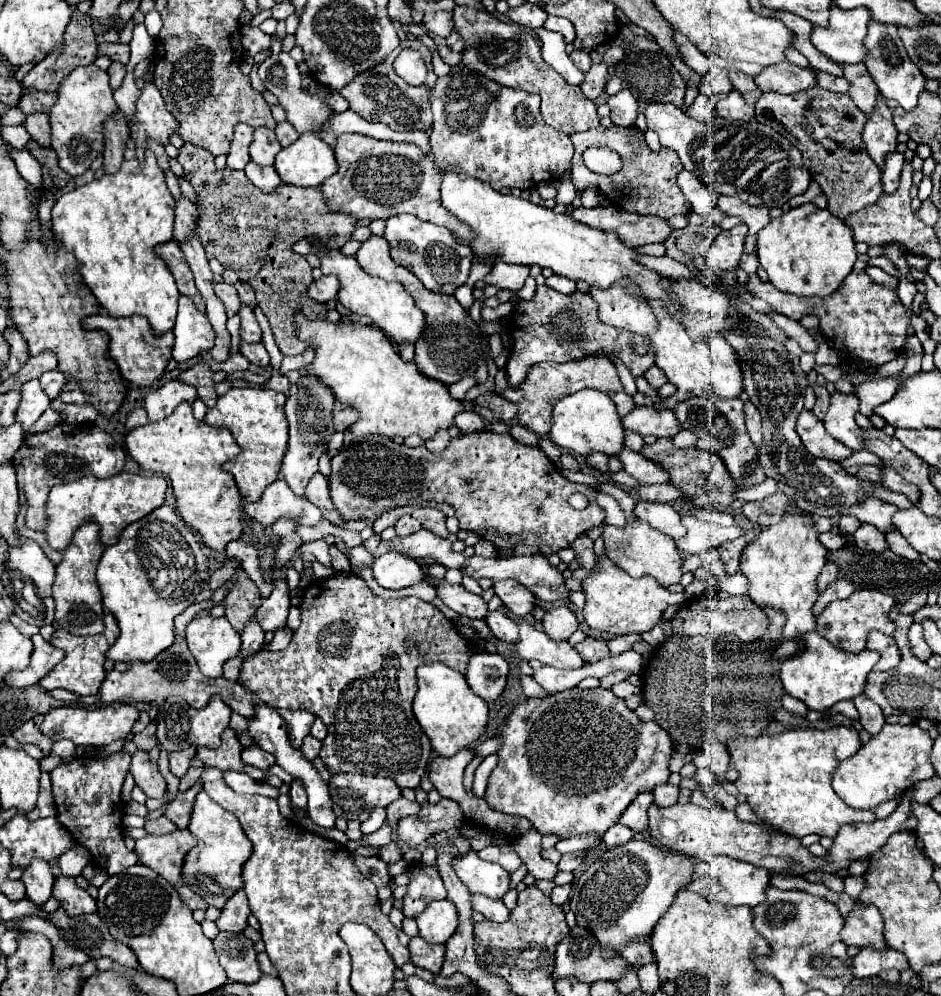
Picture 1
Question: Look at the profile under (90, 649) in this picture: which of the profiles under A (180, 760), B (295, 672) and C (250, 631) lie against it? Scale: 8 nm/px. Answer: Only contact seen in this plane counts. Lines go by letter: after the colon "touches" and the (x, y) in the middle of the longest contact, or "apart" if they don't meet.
A: apart
B: apart
C: apart

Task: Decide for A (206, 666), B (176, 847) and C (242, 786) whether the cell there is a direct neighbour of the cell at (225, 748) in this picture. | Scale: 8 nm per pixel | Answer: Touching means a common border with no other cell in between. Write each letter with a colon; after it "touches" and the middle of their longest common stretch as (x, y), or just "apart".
A: apart
B: apart
C: touches (244, 773)

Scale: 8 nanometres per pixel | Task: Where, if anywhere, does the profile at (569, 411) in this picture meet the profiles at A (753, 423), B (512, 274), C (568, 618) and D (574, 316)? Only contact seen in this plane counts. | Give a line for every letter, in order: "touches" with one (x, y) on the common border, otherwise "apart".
A: apart
B: apart
C: apart
D: apart

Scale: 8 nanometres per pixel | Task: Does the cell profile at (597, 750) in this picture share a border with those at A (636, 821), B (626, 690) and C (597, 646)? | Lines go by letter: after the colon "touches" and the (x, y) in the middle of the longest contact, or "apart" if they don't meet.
A: touches (631, 802)
B: touches (616, 695)
C: apart

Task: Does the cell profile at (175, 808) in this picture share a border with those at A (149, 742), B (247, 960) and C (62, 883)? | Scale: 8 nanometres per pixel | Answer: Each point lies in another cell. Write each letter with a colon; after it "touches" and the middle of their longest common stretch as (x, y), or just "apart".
A: apart
B: apart
C: apart

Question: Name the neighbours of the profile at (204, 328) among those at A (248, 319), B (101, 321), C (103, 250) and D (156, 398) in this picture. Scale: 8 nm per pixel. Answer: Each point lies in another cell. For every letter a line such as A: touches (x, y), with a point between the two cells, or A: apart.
A: apart
B: touches (173, 344)
C: touches (177, 312)
D: apart

